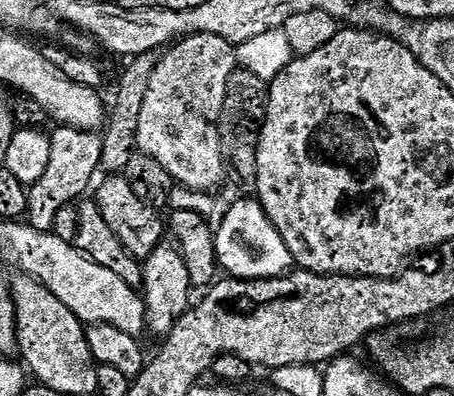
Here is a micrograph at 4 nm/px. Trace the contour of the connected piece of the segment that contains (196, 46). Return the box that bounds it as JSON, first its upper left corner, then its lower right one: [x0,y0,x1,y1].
[137,35,236,192]

